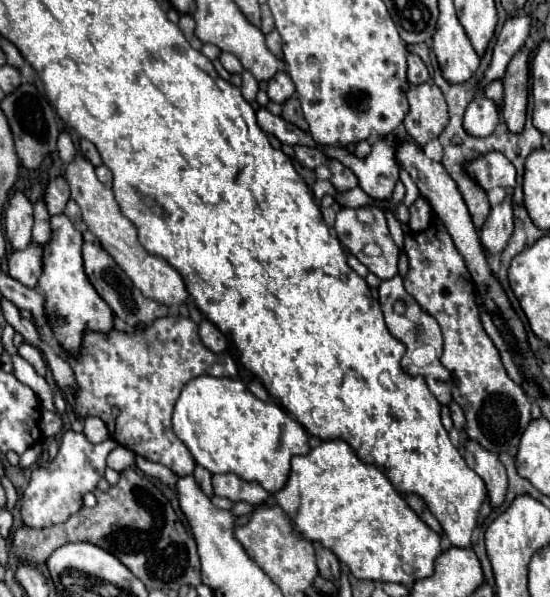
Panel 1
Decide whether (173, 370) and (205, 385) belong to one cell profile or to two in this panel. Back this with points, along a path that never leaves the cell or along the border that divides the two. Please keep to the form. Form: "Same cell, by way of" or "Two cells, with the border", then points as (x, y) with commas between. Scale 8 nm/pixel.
Two cells, with the border (174, 431), (172, 426), (174, 406), (180, 397), (183, 387), (191, 379), (206, 374), (213, 377), (227, 376), (228, 378), (238, 378)

